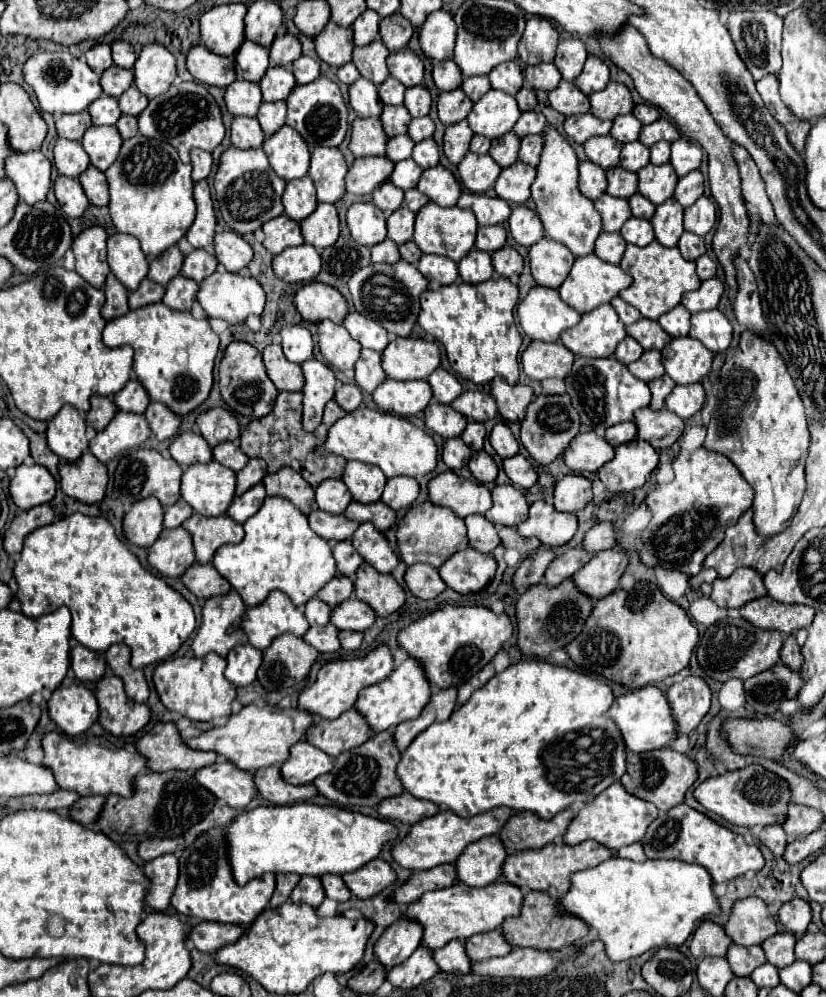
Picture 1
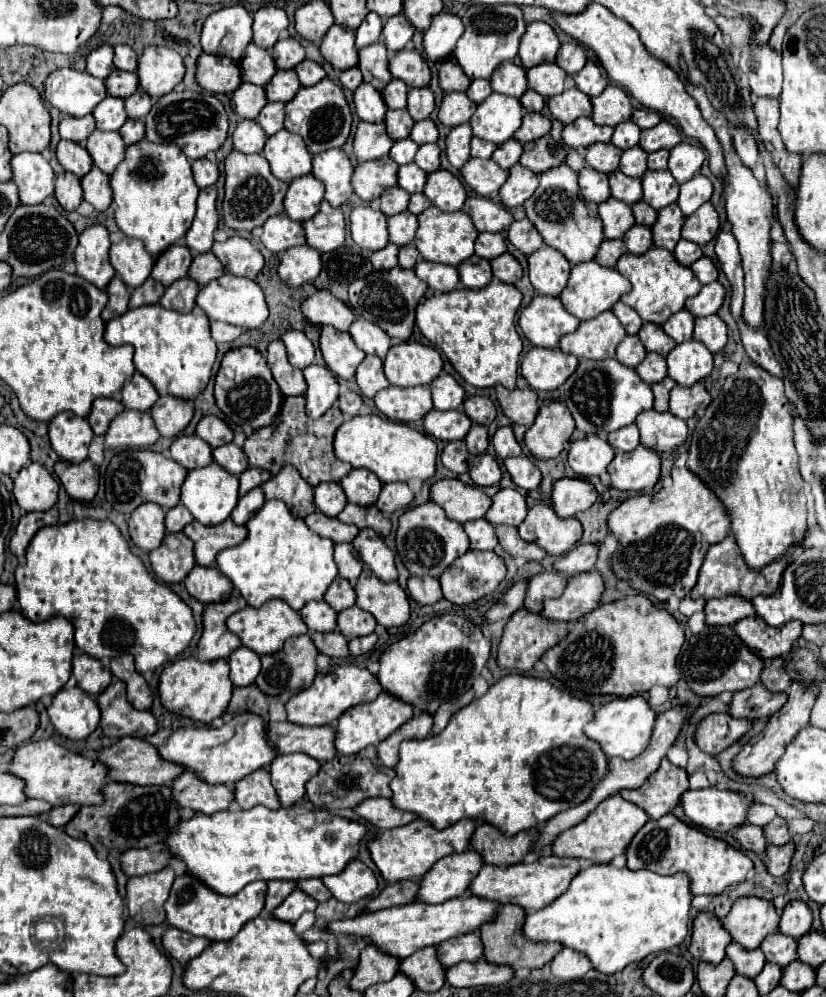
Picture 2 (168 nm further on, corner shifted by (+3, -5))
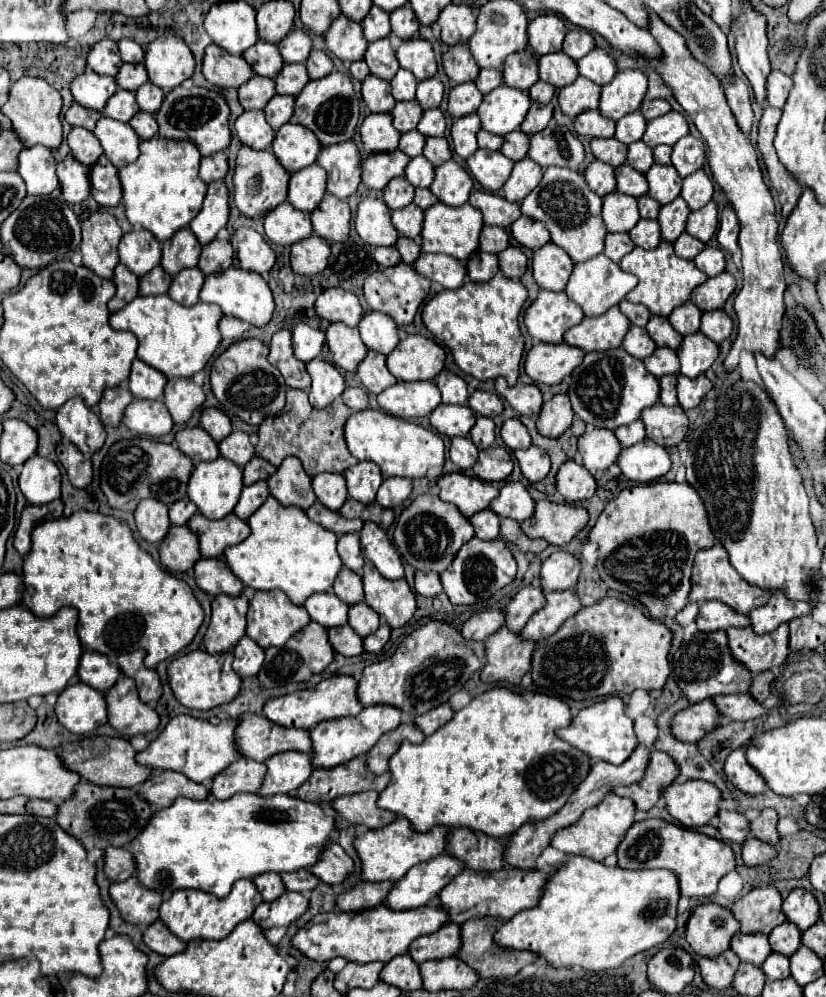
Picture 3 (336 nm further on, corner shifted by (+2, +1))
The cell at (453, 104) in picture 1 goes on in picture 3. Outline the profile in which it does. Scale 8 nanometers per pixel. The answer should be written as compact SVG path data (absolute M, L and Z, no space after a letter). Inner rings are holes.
M475 83L455 85L449 91L449 113L455 119L465 117L469 113L475 113L479 109L481 101L483 101L483 95L481 95L481 91L477 89Z

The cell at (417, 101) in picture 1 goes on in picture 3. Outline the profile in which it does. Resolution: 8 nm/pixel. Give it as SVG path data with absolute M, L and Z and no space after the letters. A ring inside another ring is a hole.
M437 77L419 81L419 85L417 85L417 101L421 103L423 109L439 107L441 99L443 99L443 83Z

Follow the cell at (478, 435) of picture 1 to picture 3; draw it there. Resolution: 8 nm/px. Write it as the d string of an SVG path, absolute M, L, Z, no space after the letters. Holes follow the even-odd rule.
M479 417L475 427L471 429L471 439L477 445L477 449L487 449L495 441L495 423L489 417Z

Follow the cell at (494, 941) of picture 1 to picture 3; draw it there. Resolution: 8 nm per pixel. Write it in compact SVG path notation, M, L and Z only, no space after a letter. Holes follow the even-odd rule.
M445 923L443 927L439 927L439 931L415 939L407 949L415 963L451 957L455 955L455 951L459 951L459 925L455 923Z

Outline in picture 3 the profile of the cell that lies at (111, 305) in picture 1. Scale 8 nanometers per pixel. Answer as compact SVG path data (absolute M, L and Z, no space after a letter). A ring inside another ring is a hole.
M119 263L115 267L115 275L113 275L113 283L117 287L115 297L109 301L109 311L115 313L121 307L125 307L129 301L133 301L139 295L139 277L133 275L123 263Z

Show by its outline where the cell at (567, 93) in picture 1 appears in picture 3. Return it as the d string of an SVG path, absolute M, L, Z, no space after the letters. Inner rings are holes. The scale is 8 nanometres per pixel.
M577 77L571 85L561 89L559 107L565 115L575 119L575 115L579 115L587 109L597 109L599 107L599 95L601 95L599 85L591 83L591 79Z

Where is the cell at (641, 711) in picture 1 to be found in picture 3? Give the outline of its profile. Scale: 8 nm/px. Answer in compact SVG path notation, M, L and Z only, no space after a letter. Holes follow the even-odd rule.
M605 697L603 701L581 709L569 727L559 729L557 735L571 743L575 749L583 751L585 755L589 755L591 759L603 759L607 763L623 763L633 749L637 747L637 739L635 739L635 731L633 731L633 721L625 715L625 703L621 701L621 697Z

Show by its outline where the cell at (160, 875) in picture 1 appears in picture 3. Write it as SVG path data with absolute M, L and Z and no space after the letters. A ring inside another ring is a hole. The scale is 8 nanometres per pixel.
M135 877L121 883L111 883L109 897L119 909L121 919L127 923L145 927L159 919L161 893L141 887Z

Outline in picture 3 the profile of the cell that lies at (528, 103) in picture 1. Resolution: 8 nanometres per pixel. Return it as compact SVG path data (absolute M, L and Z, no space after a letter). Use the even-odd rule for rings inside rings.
M537 81L531 89L529 89L529 95L533 101L539 101L539 103L549 103L553 99L553 93L555 93L555 87L545 83L545 81Z

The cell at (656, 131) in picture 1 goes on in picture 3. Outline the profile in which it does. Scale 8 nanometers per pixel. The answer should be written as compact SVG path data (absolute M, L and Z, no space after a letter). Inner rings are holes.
M669 111L667 115L661 115L659 119L653 119L647 123L647 131L643 135L643 141L649 147L657 147L661 143L675 145L687 133L689 133L689 127L687 127L685 117L677 111Z

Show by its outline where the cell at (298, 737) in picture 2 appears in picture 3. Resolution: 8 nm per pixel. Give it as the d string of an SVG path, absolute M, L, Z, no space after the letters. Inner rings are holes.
M245 713L239 717L237 729L235 729L235 745L241 757L265 761L275 753L283 751L311 751L311 739L309 731L303 729L285 729L269 719L263 719L263 715Z

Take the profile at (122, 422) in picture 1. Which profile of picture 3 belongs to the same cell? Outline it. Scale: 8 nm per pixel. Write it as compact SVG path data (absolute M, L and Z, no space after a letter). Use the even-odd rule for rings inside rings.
M135 399L127 407L123 423L129 427L129 431L133 431L139 437L161 437L167 435L175 425L163 399Z

